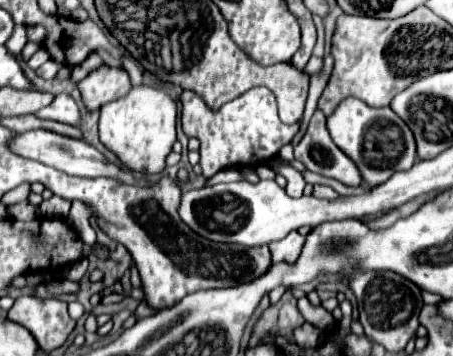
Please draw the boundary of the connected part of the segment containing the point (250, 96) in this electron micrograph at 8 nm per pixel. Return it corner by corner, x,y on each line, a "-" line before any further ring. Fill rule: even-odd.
255,87
248,90
245,94
236,98
234,102
227,102
225,106
221,106
221,110
213,112
205,106
205,102
195,94
185,90
181,94
181,128
185,132
187,138
199,138
201,142
201,168
203,168
203,176
211,178
213,174
217,174
219,170
227,168
227,166
235,166
235,164
259,164
263,160
271,160
277,156
279,148
287,142
293,140
293,136
297,134
299,126
283,126
279,120
277,103
274,94
266,87

